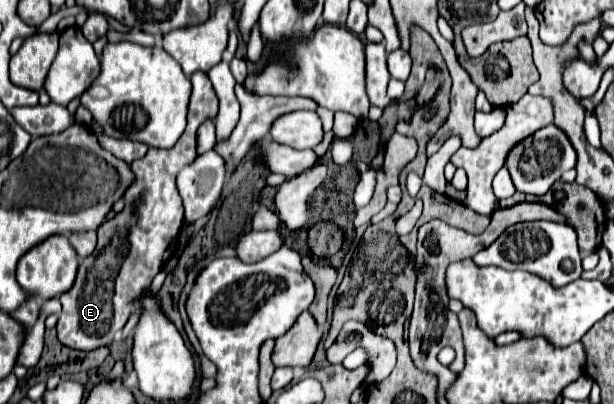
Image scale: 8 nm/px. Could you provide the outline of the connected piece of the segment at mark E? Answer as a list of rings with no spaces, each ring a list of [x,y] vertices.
[[[195,72],[191,84],[193,94],[183,136],[171,150],[149,148],[143,158],[131,164],[137,180],[125,192],[125,210],[99,228],[97,250],[81,262],[73,288],[61,296],[63,312],[57,322],[57,336],[67,348],[95,350],[111,344],[115,332],[129,320],[133,304],[151,286],[151,280],[173,252],[177,252],[177,236],[183,226],[183,200],[179,200],[179,190],[175,188],[175,176],[197,158],[195,144],[199,124],[207,116],[217,116],[217,96],[209,76]]]

